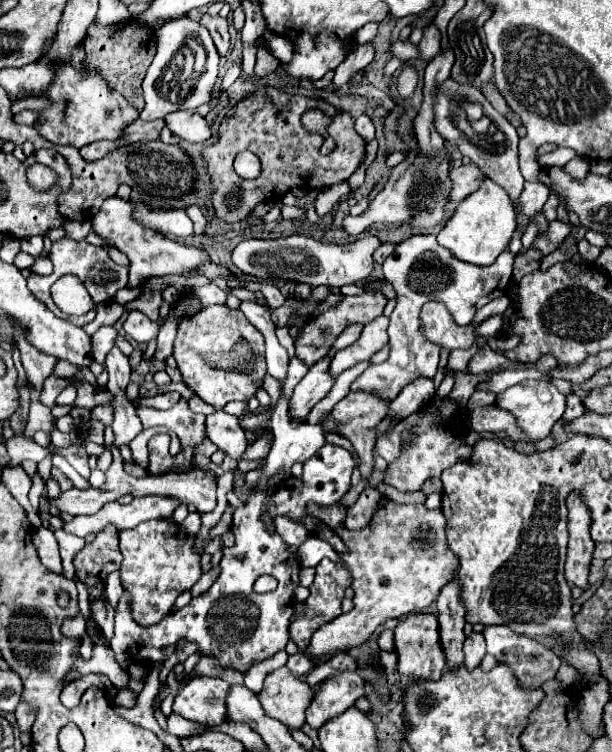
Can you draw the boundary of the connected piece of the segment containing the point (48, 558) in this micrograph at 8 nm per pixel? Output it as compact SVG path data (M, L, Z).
M37 528L37 530L33 530L33 544L37 548L37 554L39 554L41 562L51 572L63 574L61 556L59 556L59 548L57 548L57 540L55 540L53 532L49 528Z

